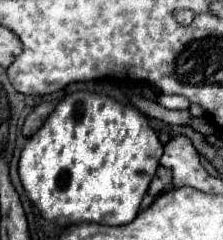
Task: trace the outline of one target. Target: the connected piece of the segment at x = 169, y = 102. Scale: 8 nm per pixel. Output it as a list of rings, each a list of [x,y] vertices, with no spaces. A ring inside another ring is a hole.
[[[159,95],[157,103],[165,109],[189,109],[189,101],[181,95]]]

